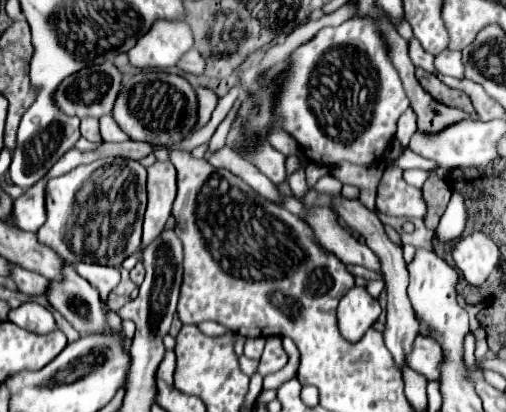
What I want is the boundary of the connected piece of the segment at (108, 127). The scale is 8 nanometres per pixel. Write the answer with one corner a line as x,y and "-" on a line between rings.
104,115
99,120
100,134
105,142
122,142
113,140
122,140
124,133
117,125
112,115

